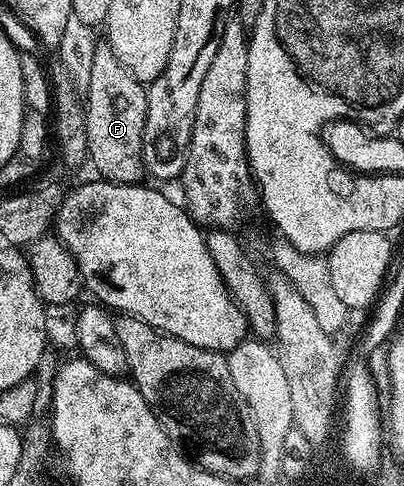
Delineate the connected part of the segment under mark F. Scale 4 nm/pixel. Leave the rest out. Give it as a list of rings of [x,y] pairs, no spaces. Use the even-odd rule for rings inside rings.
[[[99,41],[95,63],[91,63],[91,80],[83,91],[85,126],[87,127],[88,160],[107,181],[136,185],[142,180],[145,165],[141,161],[143,127],[147,119],[147,89],[119,63],[107,41]]]

